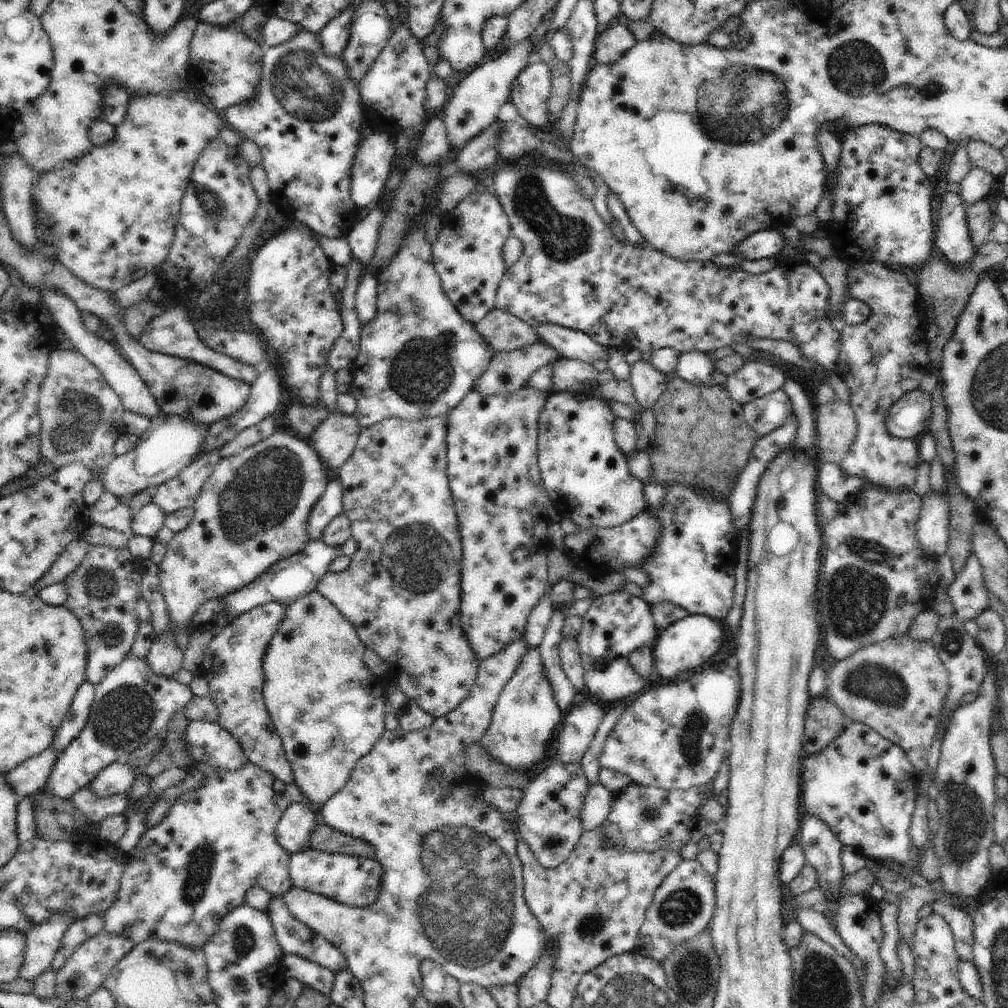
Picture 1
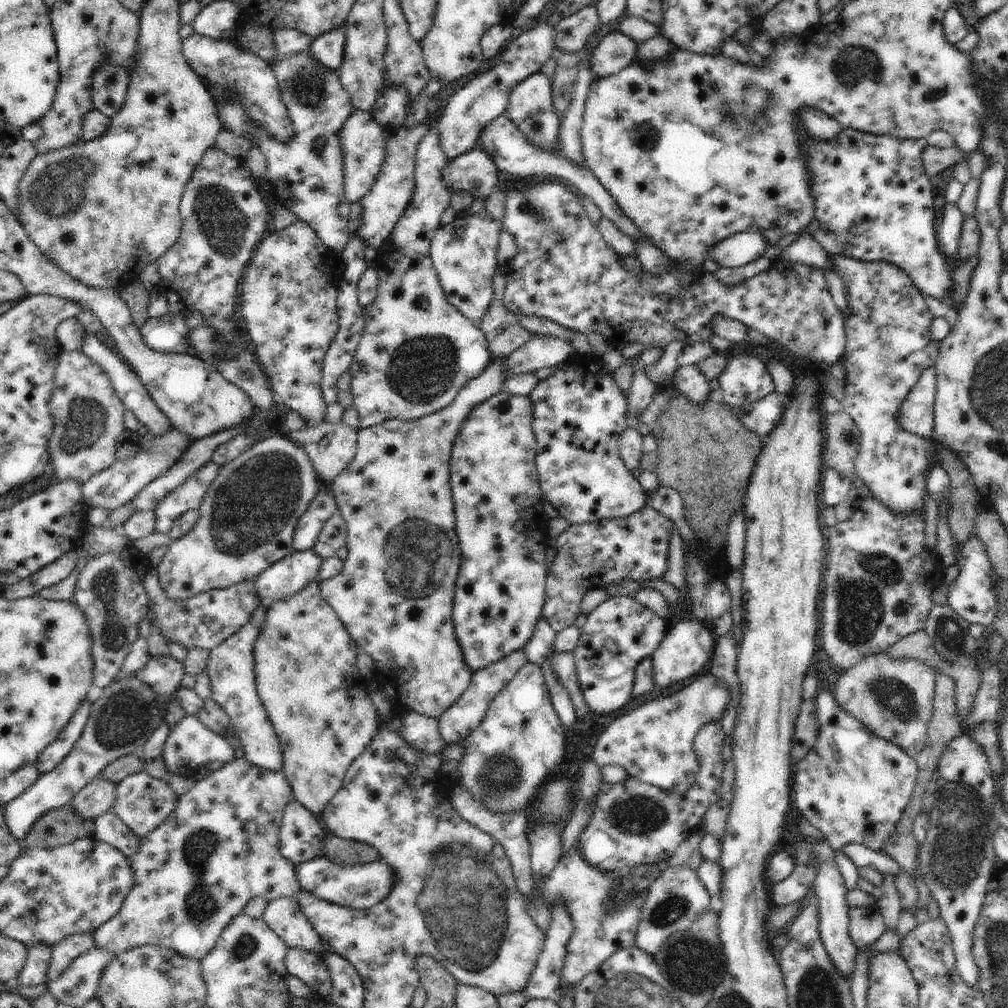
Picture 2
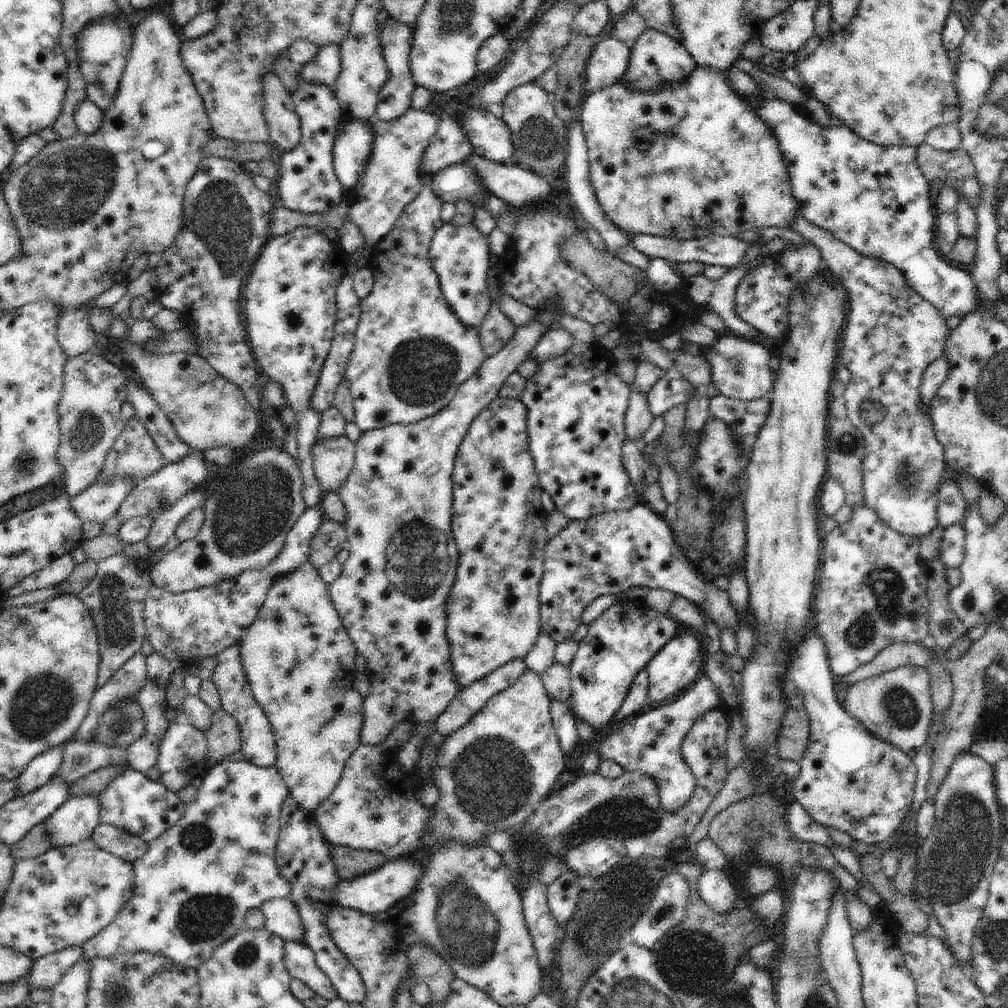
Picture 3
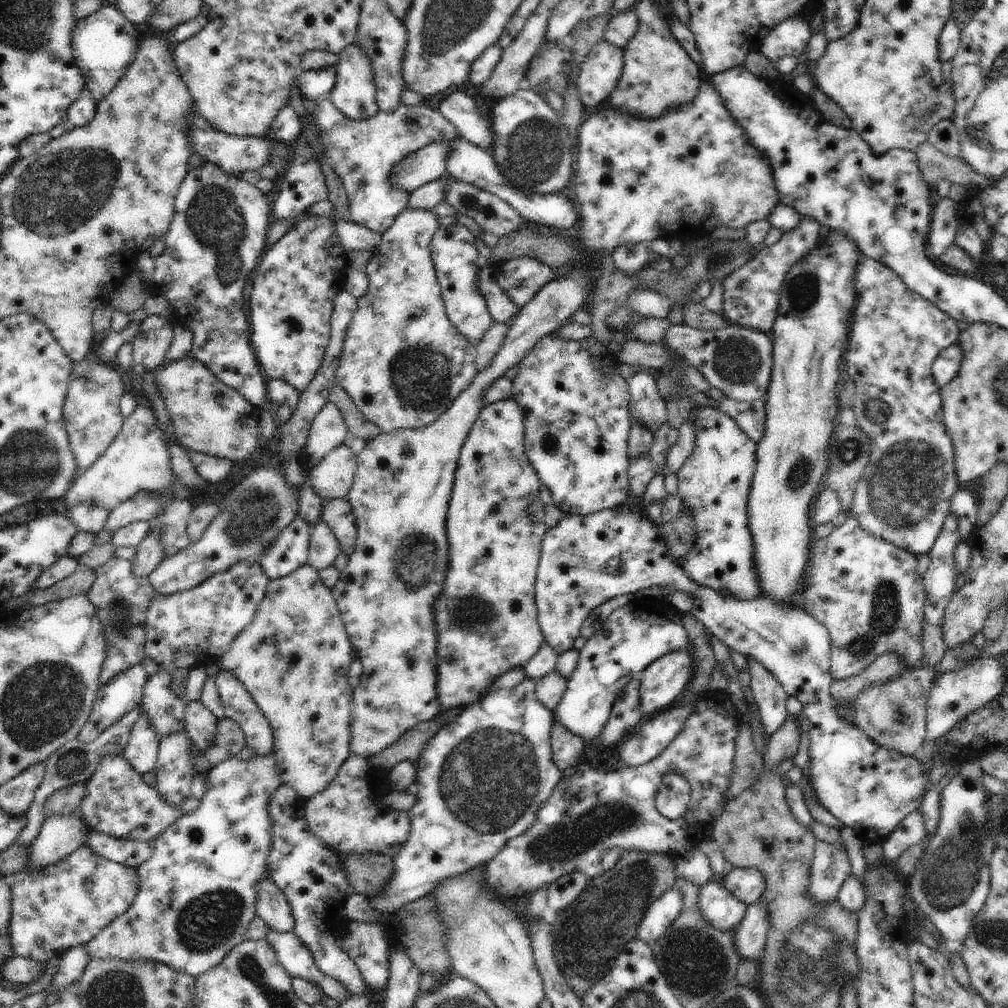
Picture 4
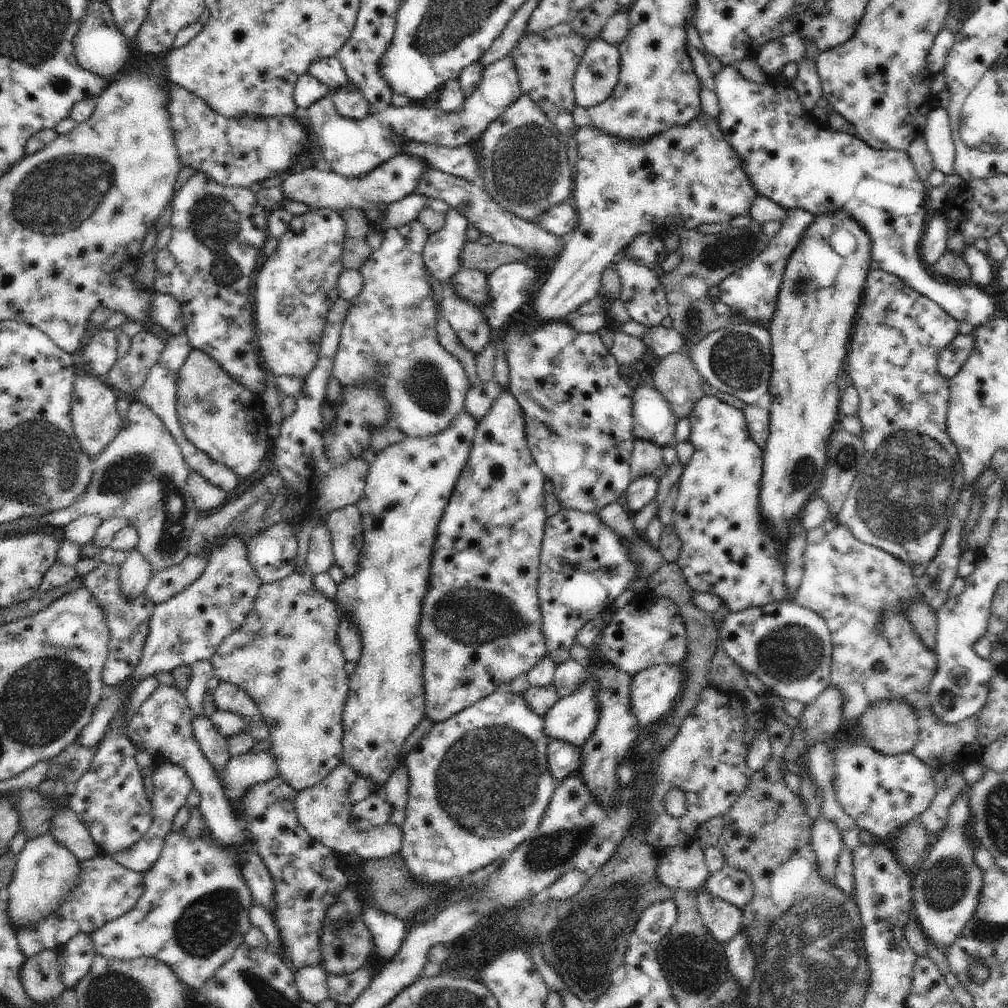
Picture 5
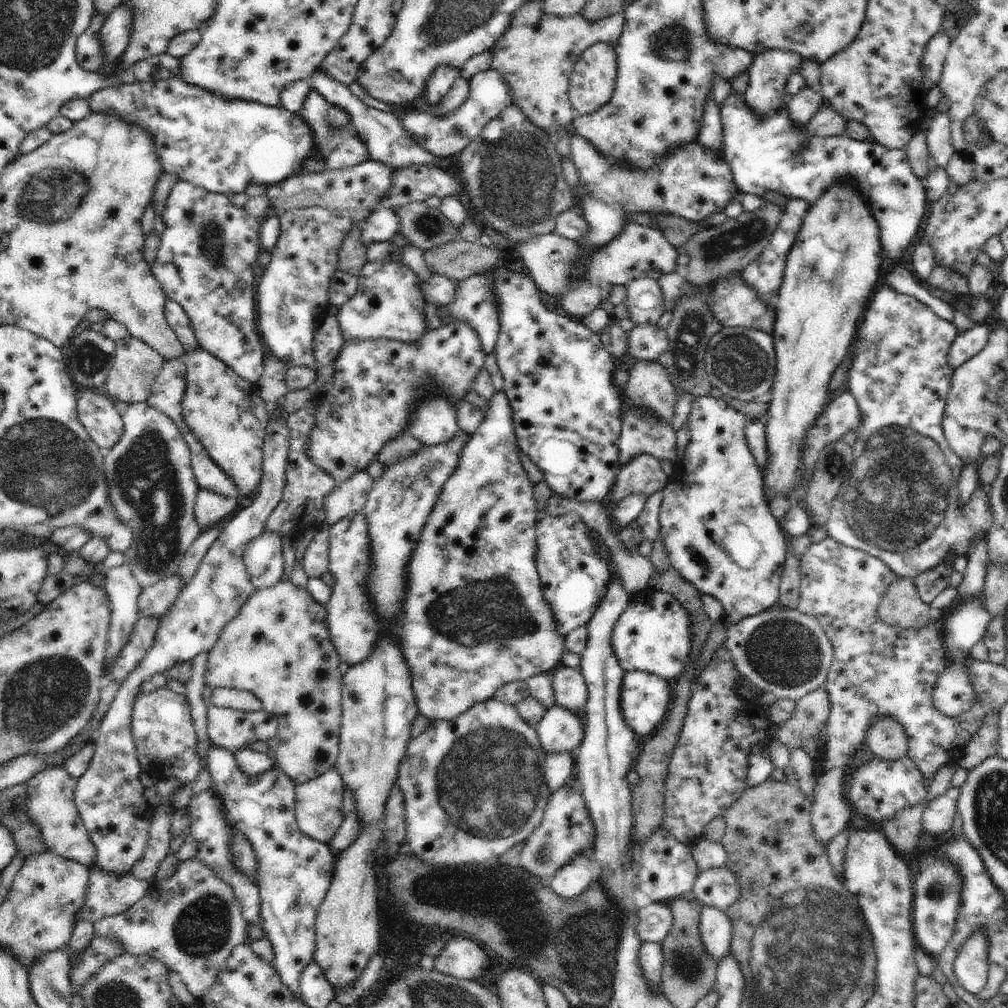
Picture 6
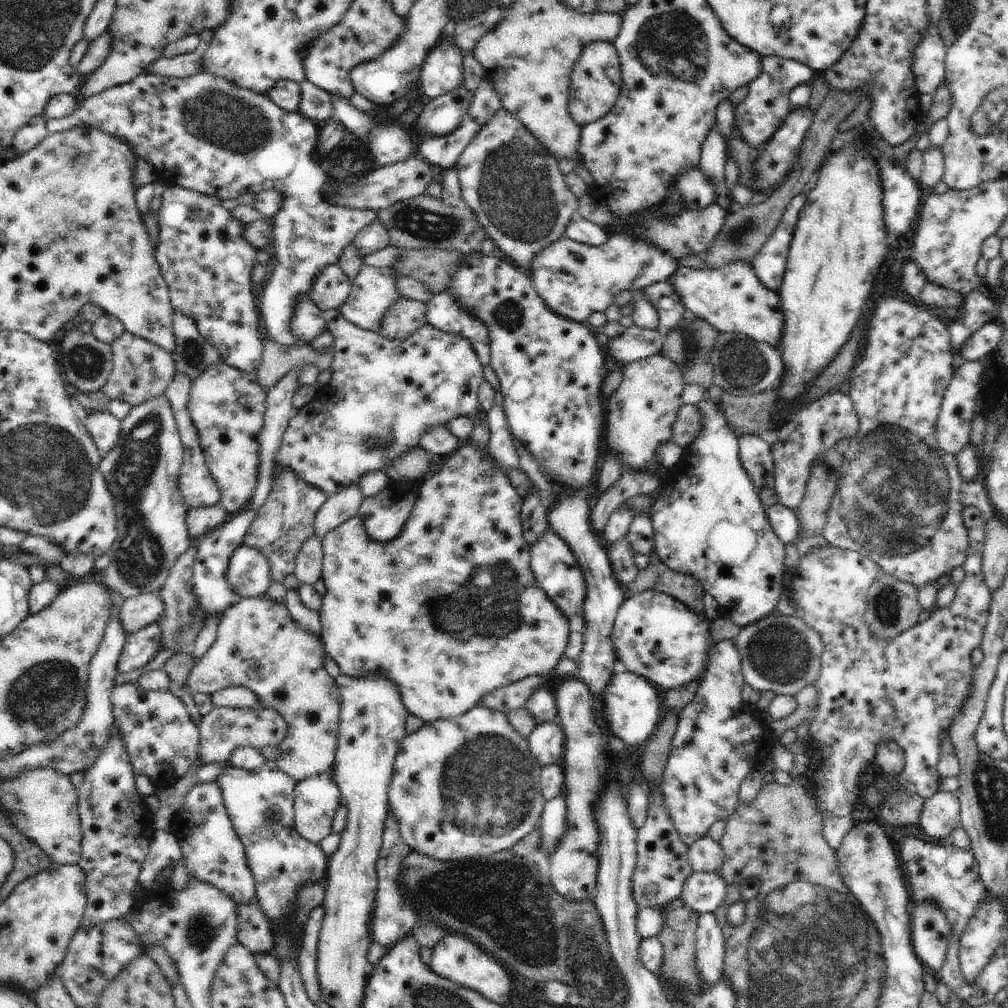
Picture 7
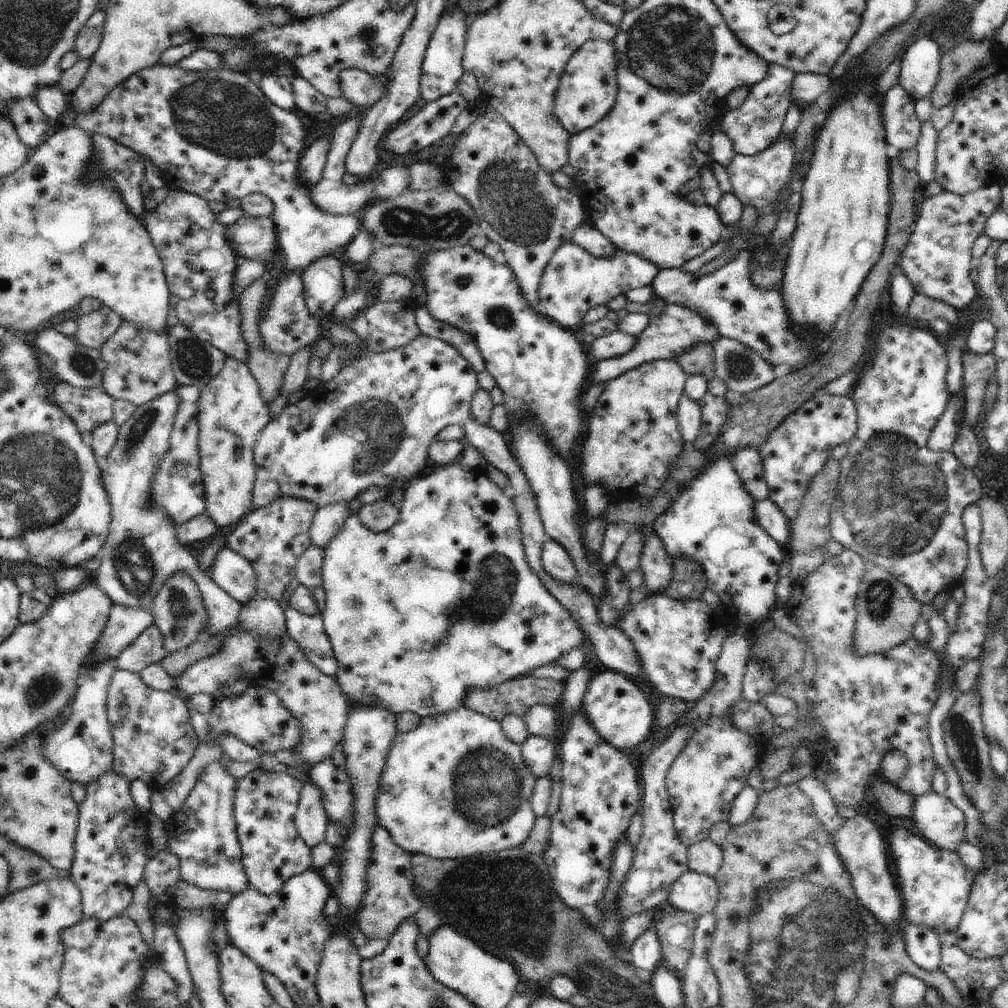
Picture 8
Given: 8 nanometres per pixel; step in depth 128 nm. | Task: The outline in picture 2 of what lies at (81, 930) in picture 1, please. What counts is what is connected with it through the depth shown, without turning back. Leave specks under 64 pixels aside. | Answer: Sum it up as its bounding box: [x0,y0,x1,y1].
[47,933,94,983]

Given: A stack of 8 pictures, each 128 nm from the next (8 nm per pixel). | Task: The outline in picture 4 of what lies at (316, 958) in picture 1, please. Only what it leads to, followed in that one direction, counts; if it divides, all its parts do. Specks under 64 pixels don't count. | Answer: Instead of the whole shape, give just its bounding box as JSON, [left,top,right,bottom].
[256,879,294,932]

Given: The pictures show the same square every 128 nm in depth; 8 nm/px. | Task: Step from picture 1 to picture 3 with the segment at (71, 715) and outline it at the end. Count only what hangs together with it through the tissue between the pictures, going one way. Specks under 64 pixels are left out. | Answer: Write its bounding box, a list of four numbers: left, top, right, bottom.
[15,744,66,798]

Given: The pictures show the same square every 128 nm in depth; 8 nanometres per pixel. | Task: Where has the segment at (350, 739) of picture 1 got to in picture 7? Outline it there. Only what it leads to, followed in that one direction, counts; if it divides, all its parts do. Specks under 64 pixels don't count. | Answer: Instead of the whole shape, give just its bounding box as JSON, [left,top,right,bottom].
[185,593,341,783]

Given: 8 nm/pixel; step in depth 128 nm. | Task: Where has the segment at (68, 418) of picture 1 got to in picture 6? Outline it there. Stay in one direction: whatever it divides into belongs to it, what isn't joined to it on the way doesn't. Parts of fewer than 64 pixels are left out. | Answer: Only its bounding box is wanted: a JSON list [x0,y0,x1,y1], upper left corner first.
[77,389,122,452]

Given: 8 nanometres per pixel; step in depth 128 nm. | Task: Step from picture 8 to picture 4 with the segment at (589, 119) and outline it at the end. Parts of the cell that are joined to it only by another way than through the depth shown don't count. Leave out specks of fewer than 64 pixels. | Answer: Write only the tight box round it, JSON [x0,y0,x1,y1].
[576,40,623,108]

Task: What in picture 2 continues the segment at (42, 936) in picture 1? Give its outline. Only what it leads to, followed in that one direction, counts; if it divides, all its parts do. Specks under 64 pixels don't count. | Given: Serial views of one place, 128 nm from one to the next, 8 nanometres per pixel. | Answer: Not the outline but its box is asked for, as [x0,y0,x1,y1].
[17,943,52,987]

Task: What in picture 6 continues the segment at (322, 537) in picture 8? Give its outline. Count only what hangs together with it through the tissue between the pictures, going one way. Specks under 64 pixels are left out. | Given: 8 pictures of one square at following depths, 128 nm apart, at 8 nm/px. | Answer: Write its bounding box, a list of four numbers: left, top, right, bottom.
[324,469,373,527]

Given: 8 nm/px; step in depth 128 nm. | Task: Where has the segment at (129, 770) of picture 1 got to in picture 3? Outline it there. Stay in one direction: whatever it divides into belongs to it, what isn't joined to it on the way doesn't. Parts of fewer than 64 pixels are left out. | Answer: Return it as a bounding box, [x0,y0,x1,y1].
[44,796,100,849]

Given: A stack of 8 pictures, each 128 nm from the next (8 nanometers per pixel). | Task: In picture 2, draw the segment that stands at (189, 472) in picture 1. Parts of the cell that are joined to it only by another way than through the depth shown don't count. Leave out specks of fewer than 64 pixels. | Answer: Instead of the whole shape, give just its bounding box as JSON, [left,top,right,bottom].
[155,460,219,533]

